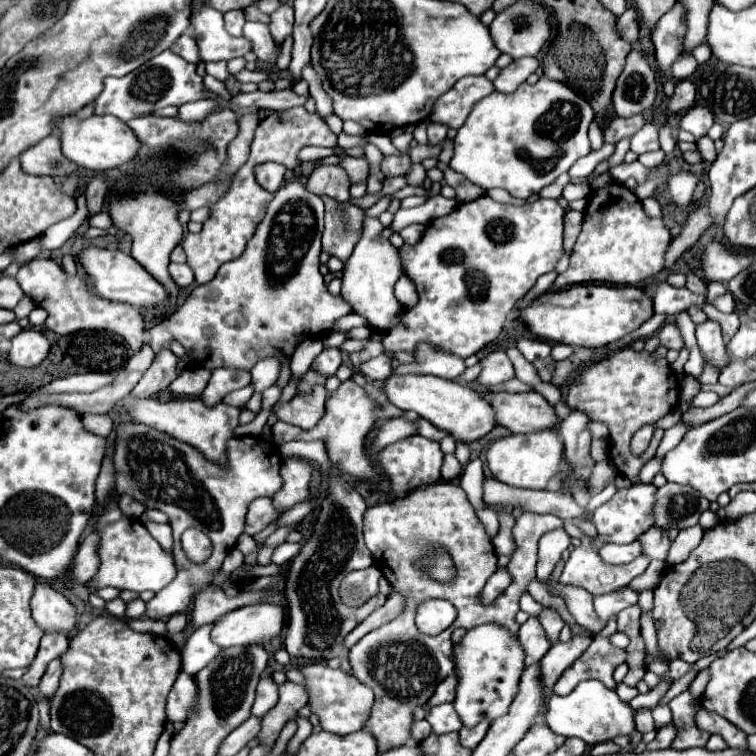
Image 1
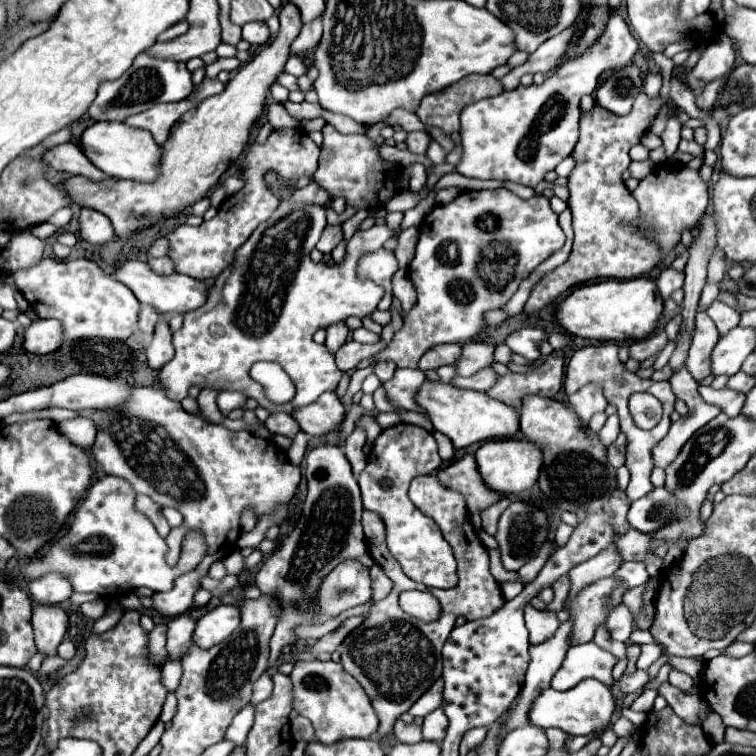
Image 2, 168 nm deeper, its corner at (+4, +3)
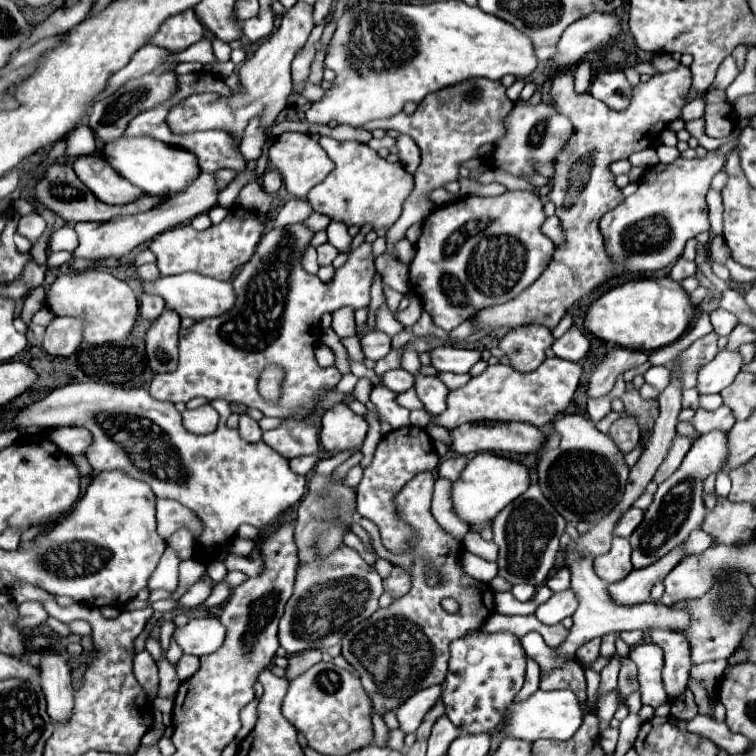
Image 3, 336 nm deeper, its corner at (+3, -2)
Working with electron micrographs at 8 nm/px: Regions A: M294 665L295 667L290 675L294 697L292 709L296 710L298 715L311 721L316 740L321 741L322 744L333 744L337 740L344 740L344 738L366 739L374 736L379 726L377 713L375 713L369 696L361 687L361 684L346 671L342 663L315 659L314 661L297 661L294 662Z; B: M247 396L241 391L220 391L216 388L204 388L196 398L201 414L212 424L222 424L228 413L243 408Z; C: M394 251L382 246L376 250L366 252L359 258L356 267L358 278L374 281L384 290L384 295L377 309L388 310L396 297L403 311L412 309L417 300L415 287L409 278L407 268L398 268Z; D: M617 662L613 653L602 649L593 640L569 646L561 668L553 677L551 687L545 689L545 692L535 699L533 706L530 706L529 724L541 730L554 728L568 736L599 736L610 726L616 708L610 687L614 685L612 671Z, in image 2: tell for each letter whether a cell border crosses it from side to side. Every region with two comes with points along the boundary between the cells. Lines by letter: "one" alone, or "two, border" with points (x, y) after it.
A: one
B: two, border (221, 391), (216, 396), (216, 405), (224, 416)
C: two, border (398, 268), (391, 278), (391, 293), (394, 296)
D: two, border (551, 687), (557, 690), (566, 690), (582, 679), (591, 677), (600, 680), (609, 688)

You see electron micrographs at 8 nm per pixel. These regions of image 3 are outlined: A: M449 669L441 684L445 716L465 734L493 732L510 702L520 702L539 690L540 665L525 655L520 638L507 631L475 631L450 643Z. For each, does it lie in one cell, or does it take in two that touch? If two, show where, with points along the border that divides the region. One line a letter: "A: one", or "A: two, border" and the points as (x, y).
A: two, border (525, 655), (524, 680), (514, 697), (515, 700)

